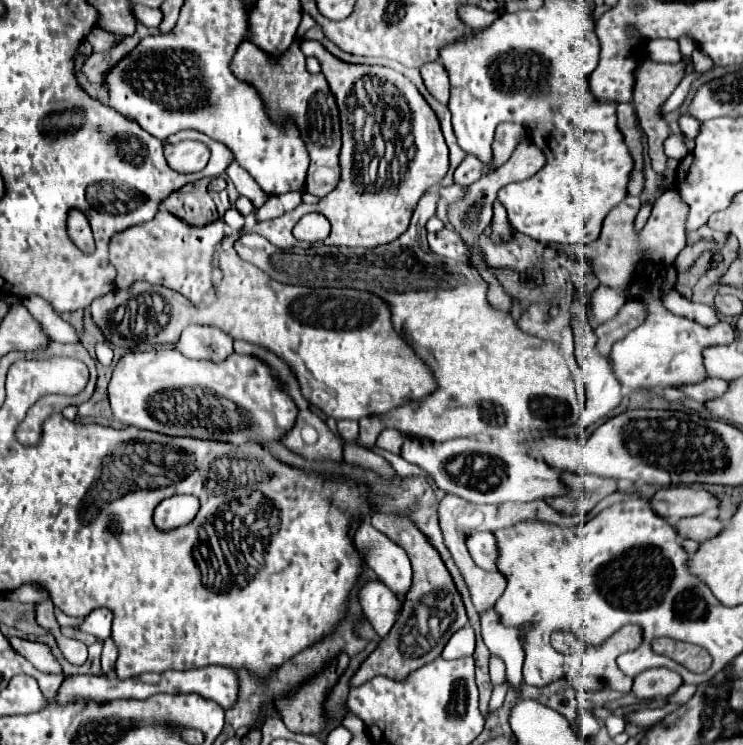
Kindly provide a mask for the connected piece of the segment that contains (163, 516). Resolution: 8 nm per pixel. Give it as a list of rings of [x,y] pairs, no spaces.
[[[175,495],[161,501],[155,509],[153,521],[159,529],[175,529],[193,521],[199,511],[199,501],[193,495]]]

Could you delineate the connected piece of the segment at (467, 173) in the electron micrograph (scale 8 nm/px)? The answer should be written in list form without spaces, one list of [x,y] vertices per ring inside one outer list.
[[[467,155],[463,161],[461,161],[461,165],[455,169],[455,173],[453,173],[453,181],[457,183],[457,185],[461,185],[461,187],[465,187],[465,185],[471,185],[473,181],[477,181],[477,179],[481,179],[483,175],[479,175],[479,159],[475,159],[473,155]]]

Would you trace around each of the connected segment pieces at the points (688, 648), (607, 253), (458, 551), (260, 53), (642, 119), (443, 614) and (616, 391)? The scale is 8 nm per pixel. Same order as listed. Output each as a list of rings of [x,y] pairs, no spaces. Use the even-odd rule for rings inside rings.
[[[655,639],[653,647],[659,647],[655,649],[657,653],[685,665],[693,673],[705,673],[711,667],[711,655],[697,645],[689,645],[675,639]]]
[[[643,171],[633,173],[631,183],[629,183],[629,193],[623,203],[613,207],[607,217],[603,219],[603,229],[597,241],[589,245],[589,257],[595,263],[595,273],[597,277],[607,285],[607,287],[617,287],[623,289],[627,283],[633,281],[633,274],[636,264],[642,259],[647,259],[655,263],[673,264],[676,256],[685,247],[685,221],[687,221],[688,206],[682,201],[679,193],[675,189],[666,191],[655,202],[655,207],[651,211],[651,217],[645,225],[643,231],[637,232],[634,227],[635,215],[641,209],[641,191],[645,185],[645,175]]]
[[[463,543],[463,547],[455,547],[455,551],[451,551],[451,555],[455,555],[453,559],[455,559],[455,563],[459,563],[457,567],[463,571],[463,577],[471,591],[475,609],[478,613],[488,611],[503,594],[507,584],[505,577],[500,572],[487,572],[483,571],[481,567],[477,567],[473,563],[465,543]]]
[[[295,37],[291,47],[281,55],[269,55],[257,45],[245,41],[231,65],[231,71],[245,83],[257,87],[261,97],[267,103],[267,109],[275,121],[291,119],[303,133],[303,141],[307,143],[307,151],[311,155],[311,165],[307,171],[307,193],[317,197],[325,197],[331,193],[339,179],[339,151],[341,151],[341,123],[339,123],[339,109],[335,97],[327,85],[323,73],[309,73],[306,67],[306,57],[301,51],[301,38]],[[311,101],[311,103],[309,103]]]
[[[645,59],[637,71],[637,83],[635,83],[635,91],[633,91],[633,105],[639,117],[639,125],[647,135],[647,147],[649,147],[649,157],[653,163],[653,169],[663,175],[667,171],[667,155],[663,153],[663,141],[671,135],[667,121],[661,115],[661,105],[667,101],[667,97],[673,93],[673,89],[681,83],[681,79],[685,77],[685,67],[687,61],[679,61],[679,63],[655,63]]]
[[[375,513],[371,517],[371,525],[407,551],[413,565],[413,585],[405,597],[403,611],[397,617],[393,629],[353,675],[351,685],[361,685],[379,673],[391,679],[405,679],[411,671],[435,661],[447,645],[449,637],[467,623],[465,605],[453,583],[453,577],[425,533],[421,533],[411,519],[393,513]]]
[[[583,317],[583,319],[579,319],[579,323],[571,323],[571,325],[573,325],[573,333],[575,333],[577,359],[579,359],[583,373],[585,373],[585,379],[587,379],[587,405],[585,405],[583,415],[579,419],[579,427],[585,429],[585,427],[593,425],[595,421],[605,419],[621,403],[623,393],[621,393],[621,383],[617,381],[617,377],[613,373],[611,359],[597,351],[597,337],[589,325],[589,317]]]

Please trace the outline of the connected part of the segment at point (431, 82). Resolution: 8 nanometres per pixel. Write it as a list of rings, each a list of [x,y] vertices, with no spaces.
[[[431,61],[431,63],[425,63],[421,67],[421,75],[425,79],[425,85],[427,89],[431,91],[431,95],[447,105],[447,99],[449,99],[449,77],[447,77],[447,71],[445,67],[441,65],[441,61]]]

